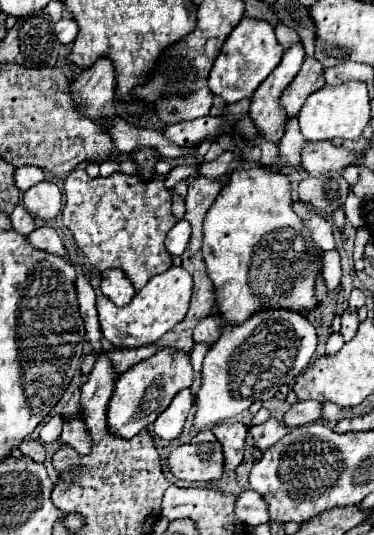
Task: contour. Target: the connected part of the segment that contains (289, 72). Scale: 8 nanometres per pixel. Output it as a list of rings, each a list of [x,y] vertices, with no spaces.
[[[296,43],[284,51],[284,57],[282,57],[278,69],[274,69],[274,73],[254,91],[254,95],[250,99],[248,115],[254,123],[254,127],[258,129],[258,133],[266,141],[278,143],[284,135],[288,115],[280,105],[280,97],[282,97],[284,89],[298,75],[302,63],[304,63],[304,49],[302,49],[302,43]]]

